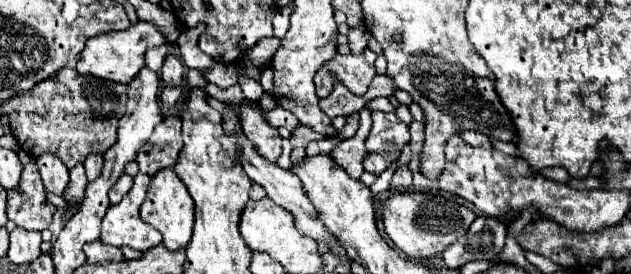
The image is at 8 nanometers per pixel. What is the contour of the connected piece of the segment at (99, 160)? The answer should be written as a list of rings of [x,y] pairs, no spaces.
[[[89,155],[83,163],[85,167],[85,173],[87,173],[87,179],[89,181],[95,181],[101,173],[101,167],[103,167],[103,155]]]

